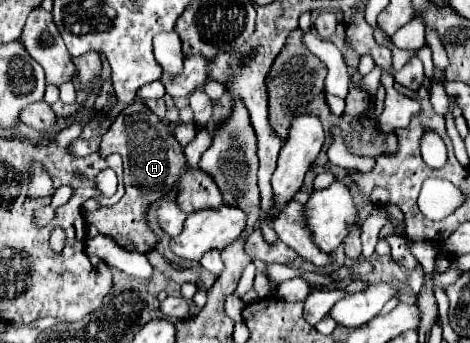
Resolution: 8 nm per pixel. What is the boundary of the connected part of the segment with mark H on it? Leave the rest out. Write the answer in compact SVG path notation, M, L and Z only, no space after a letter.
M133 102L121 110L101 140L101 154L119 152L123 158L125 196L115 206L99 206L93 200L83 204L85 222L93 224L103 236L113 238L121 248L131 252L151 252L157 246L157 236L147 224L149 206L169 192L177 192L177 206L185 212L213 208L221 204L221 192L213 178L201 168L189 168L183 146L173 138L169 126L155 116L143 102Z

